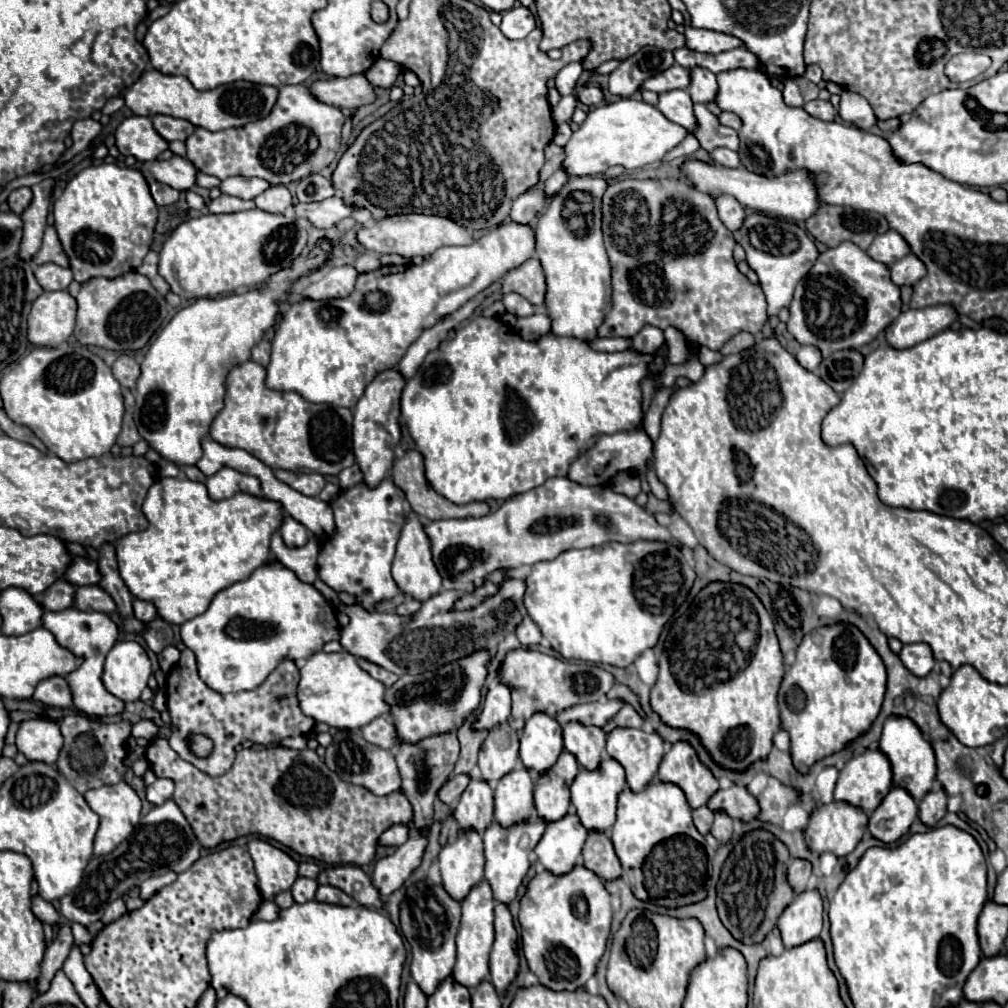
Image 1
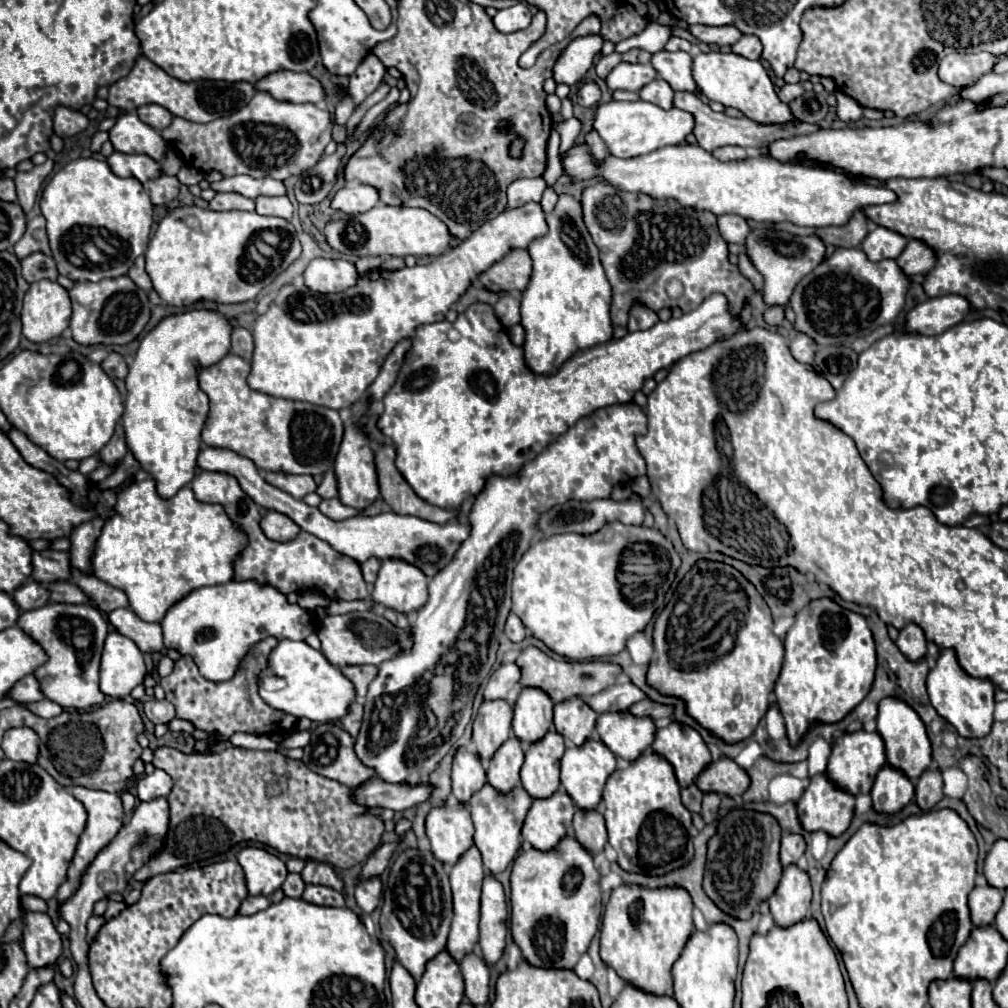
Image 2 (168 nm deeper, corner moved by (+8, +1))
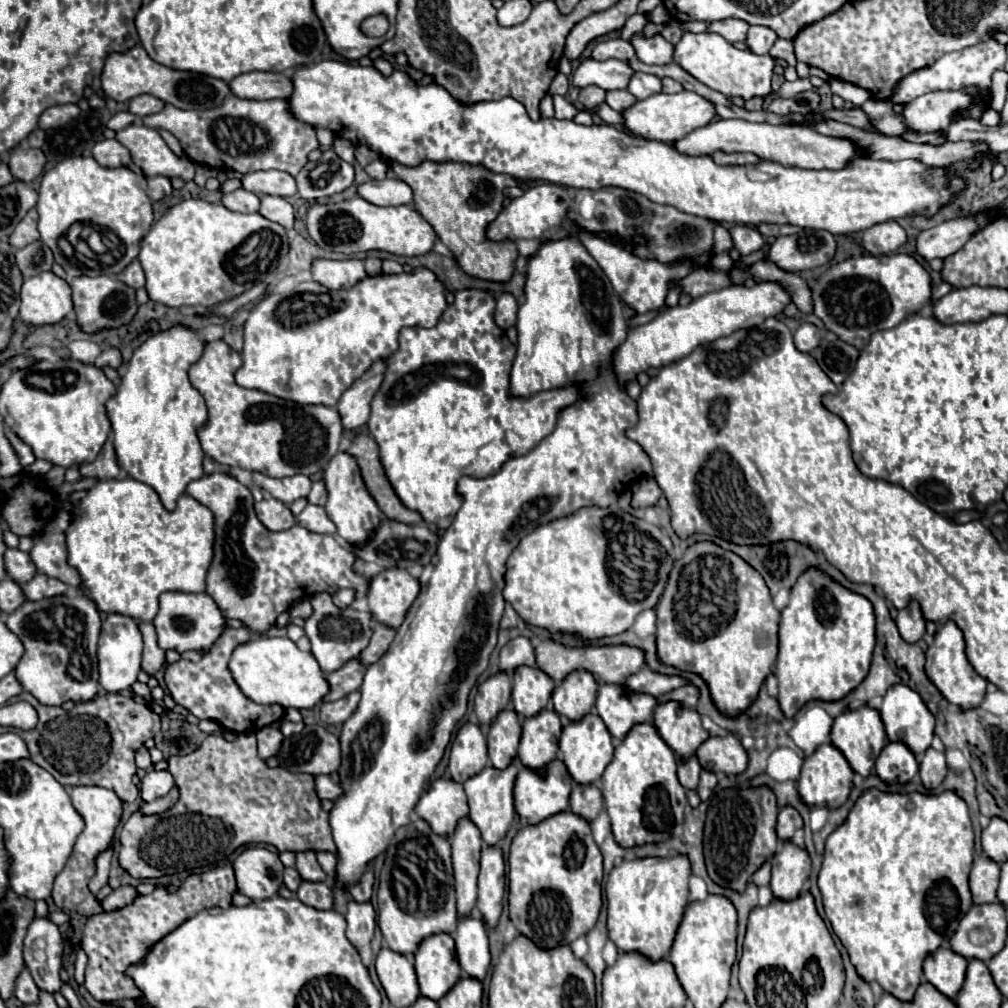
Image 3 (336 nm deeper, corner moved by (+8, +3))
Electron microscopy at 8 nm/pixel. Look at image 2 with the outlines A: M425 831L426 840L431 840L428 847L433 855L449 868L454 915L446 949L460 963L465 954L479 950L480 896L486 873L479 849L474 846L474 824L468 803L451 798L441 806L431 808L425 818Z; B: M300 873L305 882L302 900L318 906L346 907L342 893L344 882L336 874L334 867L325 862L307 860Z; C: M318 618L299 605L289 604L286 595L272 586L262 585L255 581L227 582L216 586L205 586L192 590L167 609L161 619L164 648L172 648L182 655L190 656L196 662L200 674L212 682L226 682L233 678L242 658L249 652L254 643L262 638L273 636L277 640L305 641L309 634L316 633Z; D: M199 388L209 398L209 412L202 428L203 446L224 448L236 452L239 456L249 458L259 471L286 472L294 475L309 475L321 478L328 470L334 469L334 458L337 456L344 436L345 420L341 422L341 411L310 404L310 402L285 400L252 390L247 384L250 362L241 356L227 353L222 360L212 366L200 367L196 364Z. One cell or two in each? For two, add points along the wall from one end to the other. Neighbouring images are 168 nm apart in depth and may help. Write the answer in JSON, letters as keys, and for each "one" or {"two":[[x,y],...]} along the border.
{"A":{"two":[[473,845],[460,856],[448,867]]},"B":{"two":[[305,885],[307,883],[328,885],[341,891]]},"C":"one","D":"one"}

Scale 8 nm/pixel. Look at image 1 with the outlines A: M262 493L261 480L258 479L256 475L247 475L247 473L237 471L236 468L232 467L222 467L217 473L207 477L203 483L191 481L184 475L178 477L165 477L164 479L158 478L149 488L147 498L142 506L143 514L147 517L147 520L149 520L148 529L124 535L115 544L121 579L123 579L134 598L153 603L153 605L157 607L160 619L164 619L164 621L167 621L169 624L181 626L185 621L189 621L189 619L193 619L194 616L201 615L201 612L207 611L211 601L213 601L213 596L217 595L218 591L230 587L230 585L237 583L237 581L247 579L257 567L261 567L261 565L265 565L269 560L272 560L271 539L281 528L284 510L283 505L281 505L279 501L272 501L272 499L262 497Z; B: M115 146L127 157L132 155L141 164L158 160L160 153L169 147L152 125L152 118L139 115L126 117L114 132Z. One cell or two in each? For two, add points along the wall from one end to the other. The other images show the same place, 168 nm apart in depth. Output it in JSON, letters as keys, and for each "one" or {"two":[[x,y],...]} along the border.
{"A":{"two":[[204,482],[208,494],[215,500],[227,498],[241,490],[261,496]]},"B":"one"}

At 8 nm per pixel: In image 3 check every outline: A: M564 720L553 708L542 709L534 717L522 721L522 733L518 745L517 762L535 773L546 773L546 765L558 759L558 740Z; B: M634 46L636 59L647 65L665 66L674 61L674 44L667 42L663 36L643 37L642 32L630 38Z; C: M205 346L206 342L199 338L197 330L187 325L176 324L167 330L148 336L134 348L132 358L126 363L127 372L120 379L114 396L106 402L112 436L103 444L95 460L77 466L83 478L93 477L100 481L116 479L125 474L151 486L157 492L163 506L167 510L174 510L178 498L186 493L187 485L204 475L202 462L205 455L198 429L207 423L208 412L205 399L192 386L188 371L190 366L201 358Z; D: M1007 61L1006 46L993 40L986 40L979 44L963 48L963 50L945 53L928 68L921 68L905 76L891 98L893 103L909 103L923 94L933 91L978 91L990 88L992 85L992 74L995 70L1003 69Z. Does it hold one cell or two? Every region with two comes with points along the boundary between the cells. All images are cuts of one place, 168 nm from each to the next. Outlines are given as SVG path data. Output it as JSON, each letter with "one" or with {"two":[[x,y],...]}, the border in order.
{"A":"one","B":"one","C":{"two":[[112,435],[116,462],[123,473]]},"D":"one"}

